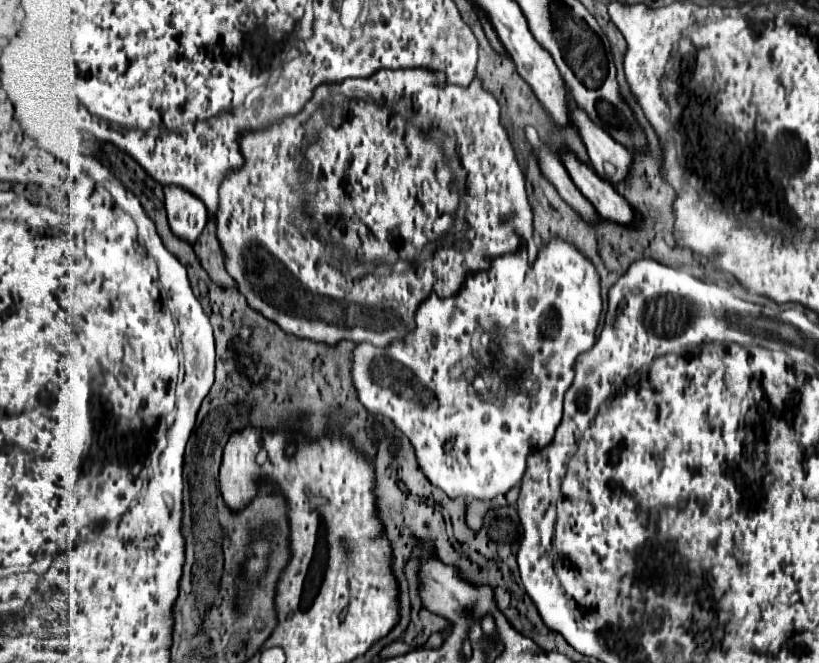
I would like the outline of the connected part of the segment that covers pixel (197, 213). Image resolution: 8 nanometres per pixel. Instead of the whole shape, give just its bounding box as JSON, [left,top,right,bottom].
[163,187,209,243]

